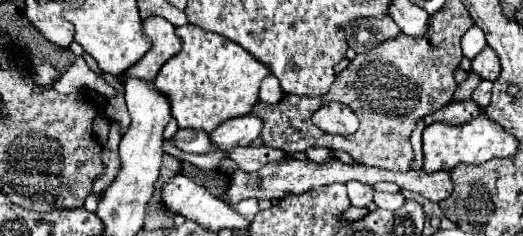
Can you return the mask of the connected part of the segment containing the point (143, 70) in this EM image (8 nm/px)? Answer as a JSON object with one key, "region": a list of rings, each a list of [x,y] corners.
{"region":[[[148,17],[144,23],[144,33],[152,41],[152,49],[138,61],[134,67],[126,69],[122,81],[134,77],[146,83],[152,83],[160,71],[160,67],[180,51],[180,37],[174,33],[174,27],[162,17]]]}

